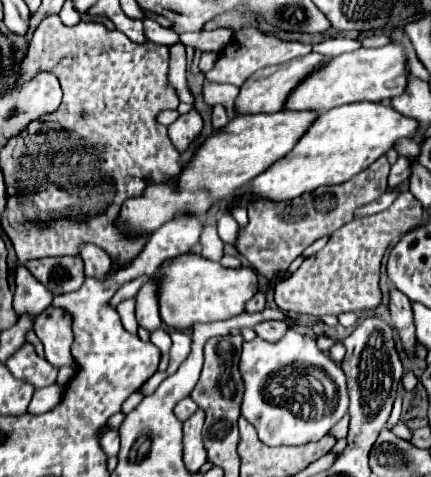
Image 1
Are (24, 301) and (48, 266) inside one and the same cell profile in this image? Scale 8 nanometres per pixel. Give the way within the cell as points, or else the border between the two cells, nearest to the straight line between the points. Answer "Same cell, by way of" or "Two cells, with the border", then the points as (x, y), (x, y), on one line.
Two cells, with the border (24, 264), (24, 266), (35, 276), (35, 279), (43, 283), (43, 285), (47, 287), (49, 291), (52, 291), (52, 294), (54, 294), (54, 296)

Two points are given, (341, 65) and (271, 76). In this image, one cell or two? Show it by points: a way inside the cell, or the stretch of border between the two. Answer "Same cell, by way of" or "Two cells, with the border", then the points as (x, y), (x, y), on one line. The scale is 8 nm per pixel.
Two cells, with the border (284, 108), (291, 91), (298, 87), (299, 83), (311, 74), (311, 71), (316, 70), (328, 58)

